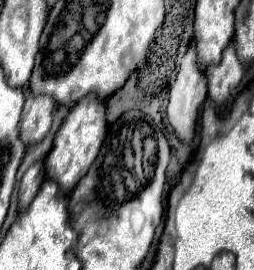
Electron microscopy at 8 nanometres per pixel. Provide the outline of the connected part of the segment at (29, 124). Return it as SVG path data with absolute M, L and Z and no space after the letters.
M25 91L25 105L23 105L21 123L19 123L21 139L27 145L39 143L51 129L53 113L55 113L53 99L45 99L45 97L41 99L41 97L35 97L31 91Z

